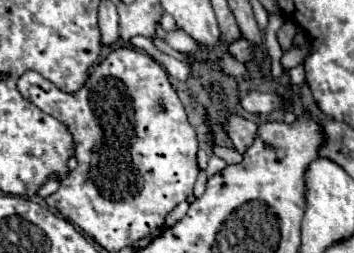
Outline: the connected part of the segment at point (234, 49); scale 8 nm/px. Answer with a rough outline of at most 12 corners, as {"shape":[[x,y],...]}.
{"shape":[[244,38],[230,46],[230,54],[240,62],[252,56],[252,44]]}

